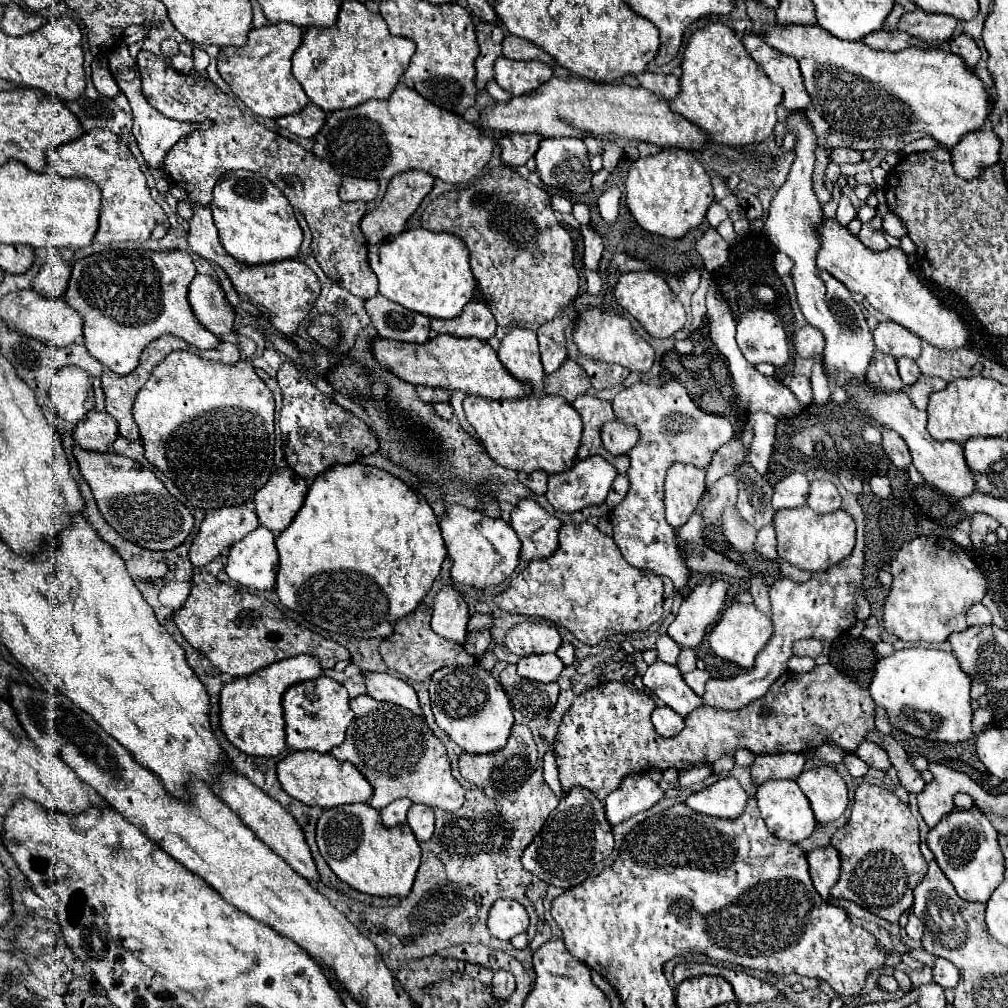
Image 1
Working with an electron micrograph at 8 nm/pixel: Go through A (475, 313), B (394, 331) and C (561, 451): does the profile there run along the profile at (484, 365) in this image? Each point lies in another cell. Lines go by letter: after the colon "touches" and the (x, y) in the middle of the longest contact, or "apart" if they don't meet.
A: touches (464, 336)
B: touches (402, 341)
C: touches (496, 399)

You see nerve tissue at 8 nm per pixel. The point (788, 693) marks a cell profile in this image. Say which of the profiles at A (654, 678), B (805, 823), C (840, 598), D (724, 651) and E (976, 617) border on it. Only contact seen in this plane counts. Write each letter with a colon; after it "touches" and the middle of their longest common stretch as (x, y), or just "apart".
A: touches (693, 710)
B: apart
C: touches (746, 704)
D: apart
E: apart

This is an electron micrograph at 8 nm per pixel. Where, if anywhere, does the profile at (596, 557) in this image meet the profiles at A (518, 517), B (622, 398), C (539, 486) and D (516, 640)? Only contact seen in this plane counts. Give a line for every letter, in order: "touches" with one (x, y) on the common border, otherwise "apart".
A: touches (553, 551)
B: touches (632, 564)
C: apart
D: touches (549, 621)

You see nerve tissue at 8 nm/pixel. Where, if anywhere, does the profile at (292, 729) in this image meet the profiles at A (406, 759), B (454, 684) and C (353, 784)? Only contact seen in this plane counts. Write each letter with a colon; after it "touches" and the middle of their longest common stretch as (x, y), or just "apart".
A: touches (346, 728)
B: apart
C: touches (311, 750)

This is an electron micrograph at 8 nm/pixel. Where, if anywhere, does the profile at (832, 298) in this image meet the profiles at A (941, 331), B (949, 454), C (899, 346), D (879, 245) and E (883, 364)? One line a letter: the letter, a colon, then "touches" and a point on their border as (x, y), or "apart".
A: touches (822, 268)
B: touches (853, 379)
C: touches (873, 341)
D: apart
E: touches (869, 365)

